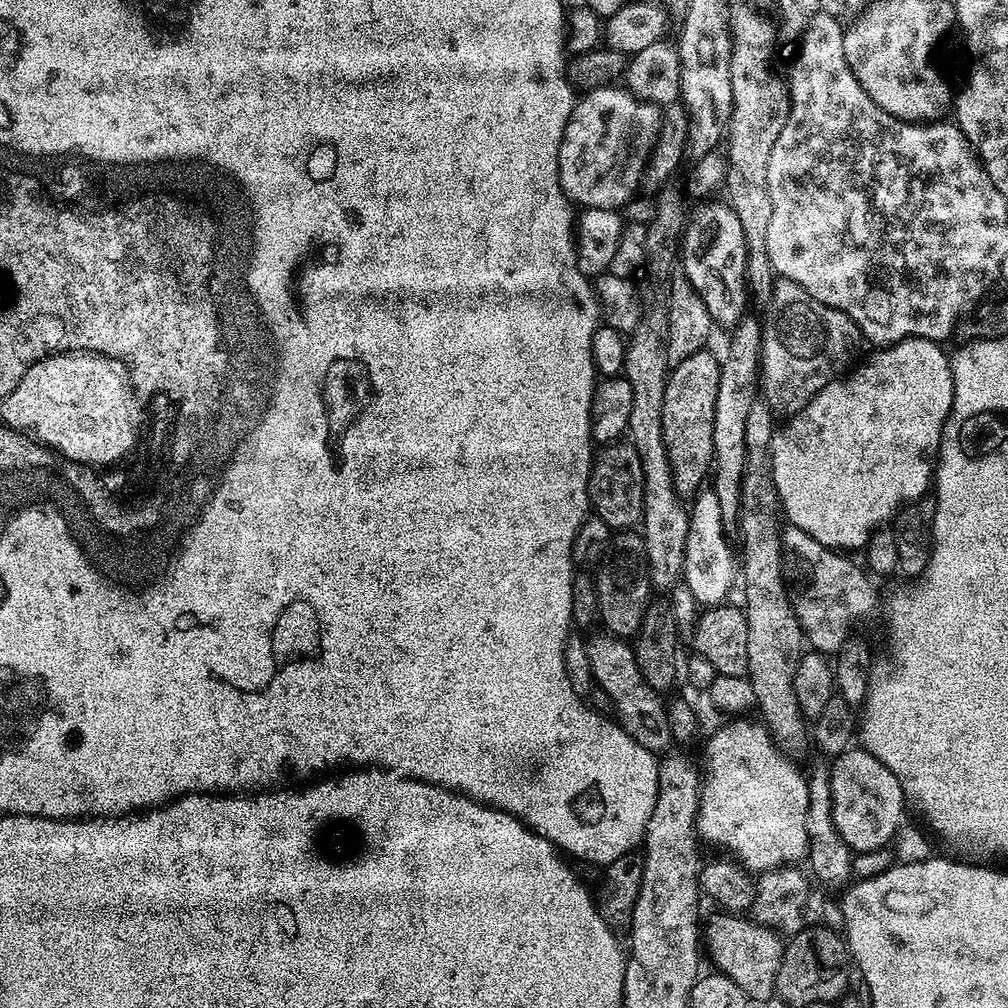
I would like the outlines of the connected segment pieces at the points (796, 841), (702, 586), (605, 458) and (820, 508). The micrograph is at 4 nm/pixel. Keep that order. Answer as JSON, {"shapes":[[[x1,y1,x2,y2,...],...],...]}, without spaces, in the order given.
{"shapes":[[[732,718,724,724,712,737,708,740,708,780,703,781,702,791,700,794,700,810,698,813,698,832,705,841,717,840,720,844,725,844,739,863,743,864,745,868,751,870,753,873,759,874,768,872,771,868,779,868,781,866,792,866,797,862,803,861,808,855,808,838,806,830,806,814,807,814,807,779,803,771,800,772,783,756,781,745,773,739,773,736,765,728,763,723,746,720,748,718]],[[700,490,695,493,696,501,690,504,688,537,685,544,685,562,683,570,683,583,688,586,700,606,716,606,725,599,724,596,732,588,733,578,737,575,738,568,734,563,734,548,728,545,726,525,722,522,722,506,718,506,718,498,710,490]],[[613,442,601,447,592,461,592,473,588,479,588,502,595,519,601,520,612,530,632,530,641,523,643,514,642,465,634,446,629,442]],[[917,336,881,347,879,350,873,351,876,353,865,364,858,365,859,363,857,363,843,378,831,380,821,392,814,394,814,398,810,402,806,402,803,410,787,417,783,421,784,425,781,423,775,429,771,445,773,480,774,486,777,487,783,515,791,527,810,534,810,538,822,542,826,547,833,550,848,550,844,548,860,550,867,545,868,539,874,535,877,529,887,525,897,512,905,506,924,498,919,498,919,496,924,496,927,492,929,495,934,484,936,461,940,455,940,439,948,421,948,416,952,413,952,403,954,402,952,362,949,353,947,351,944,353,940,348,943,347,937,341,923,340]]]}

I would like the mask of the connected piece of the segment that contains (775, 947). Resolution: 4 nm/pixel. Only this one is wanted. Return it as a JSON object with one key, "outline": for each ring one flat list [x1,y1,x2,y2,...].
{"outline":[[719,914,712,921,706,924,706,940,712,943,712,960,717,969,725,976,734,978,738,986,748,995,749,1001,773,999,776,990,776,979,778,978,778,966,782,962,785,941,781,933,775,932,772,928,767,928,757,924,755,920,744,914]]}

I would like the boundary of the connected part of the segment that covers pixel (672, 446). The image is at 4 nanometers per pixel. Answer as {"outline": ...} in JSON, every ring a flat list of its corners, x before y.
{"outline":[[701,350,690,354,682,362,678,362,667,374,665,382,665,398,662,399,662,432,665,448,668,451,669,464,672,467,675,489,680,494,695,493,698,485,706,478,712,459,712,435,714,434,714,402,718,398,718,378,721,361,709,350]]}

